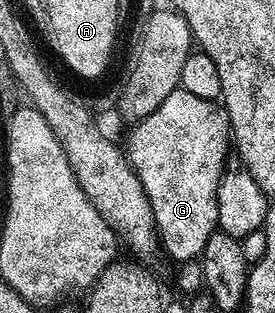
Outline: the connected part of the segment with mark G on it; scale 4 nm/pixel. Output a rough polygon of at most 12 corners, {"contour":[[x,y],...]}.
{"contour":[[173,91],[132,124],[128,162],[160,246],[193,261],[218,230],[229,116]]}

